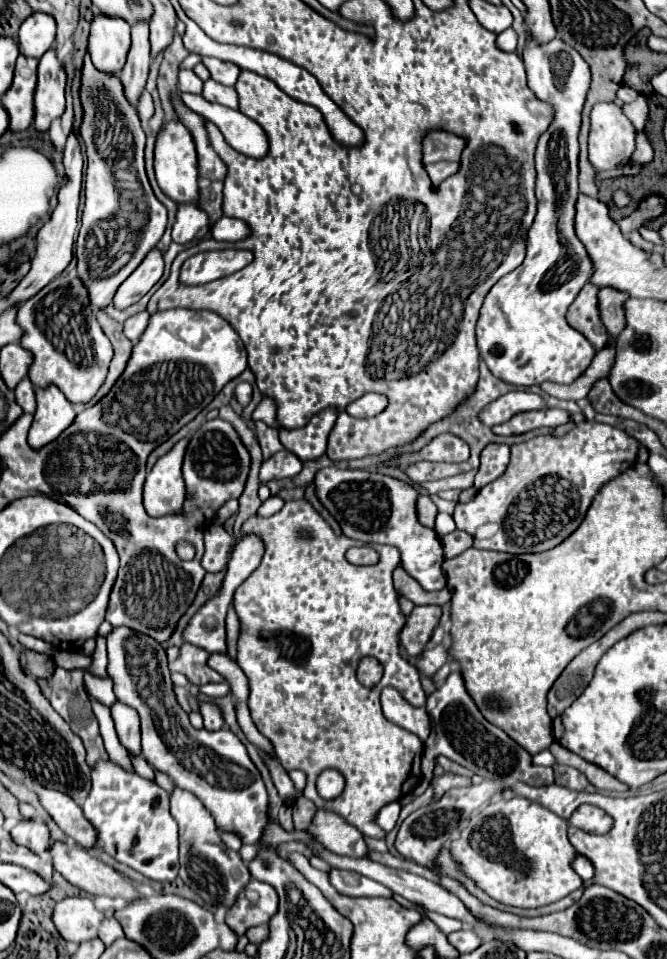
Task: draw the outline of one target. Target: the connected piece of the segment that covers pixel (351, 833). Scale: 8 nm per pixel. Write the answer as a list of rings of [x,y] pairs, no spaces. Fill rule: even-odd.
[[[316,810],[314,822],[308,830],[318,838],[324,848],[332,850],[334,854],[350,858],[368,858],[368,846],[362,834],[334,812]]]

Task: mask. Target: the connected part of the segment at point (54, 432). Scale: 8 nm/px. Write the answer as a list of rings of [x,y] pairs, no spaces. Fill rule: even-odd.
[[[56,386],[36,388],[36,412],[28,434],[28,444],[32,448],[42,448],[44,444],[56,440],[74,420],[76,412],[72,404]]]

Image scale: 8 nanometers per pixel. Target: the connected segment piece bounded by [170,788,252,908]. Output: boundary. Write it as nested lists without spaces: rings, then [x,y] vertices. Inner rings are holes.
[[[174,788],[170,796],[170,812],[180,828],[180,878],[190,886],[206,904],[224,904],[232,908],[240,890],[250,882],[250,870],[238,852],[232,852],[220,840],[220,832],[214,826],[214,818],[202,806],[202,802],[180,788]]]

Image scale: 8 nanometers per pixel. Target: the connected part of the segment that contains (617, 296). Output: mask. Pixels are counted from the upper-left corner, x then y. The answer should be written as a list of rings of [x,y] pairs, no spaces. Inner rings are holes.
[[[602,288],[598,292],[598,308],[600,308],[600,320],[606,326],[606,332],[610,336],[608,346],[616,346],[616,338],[622,332],[624,324],[624,302],[628,294],[616,292],[612,288]]]

